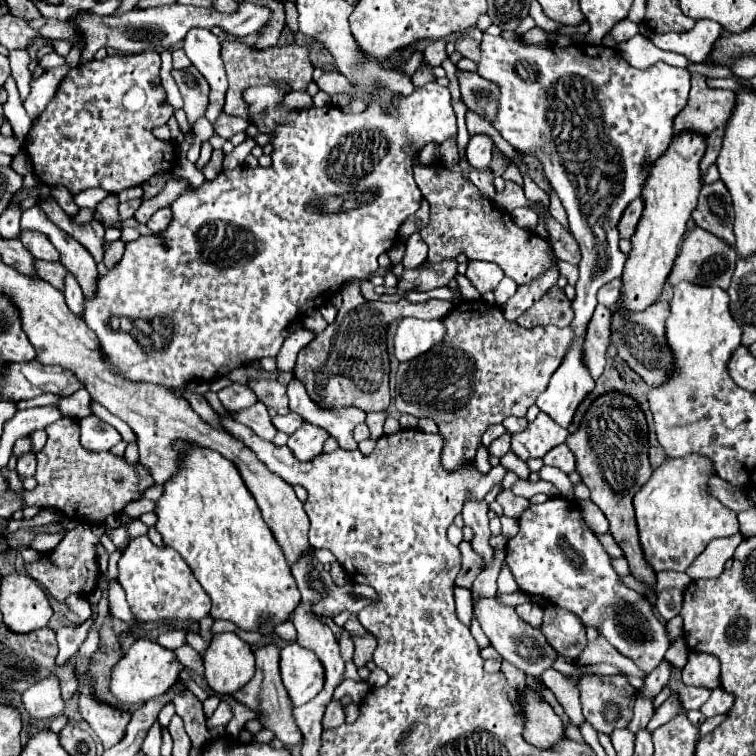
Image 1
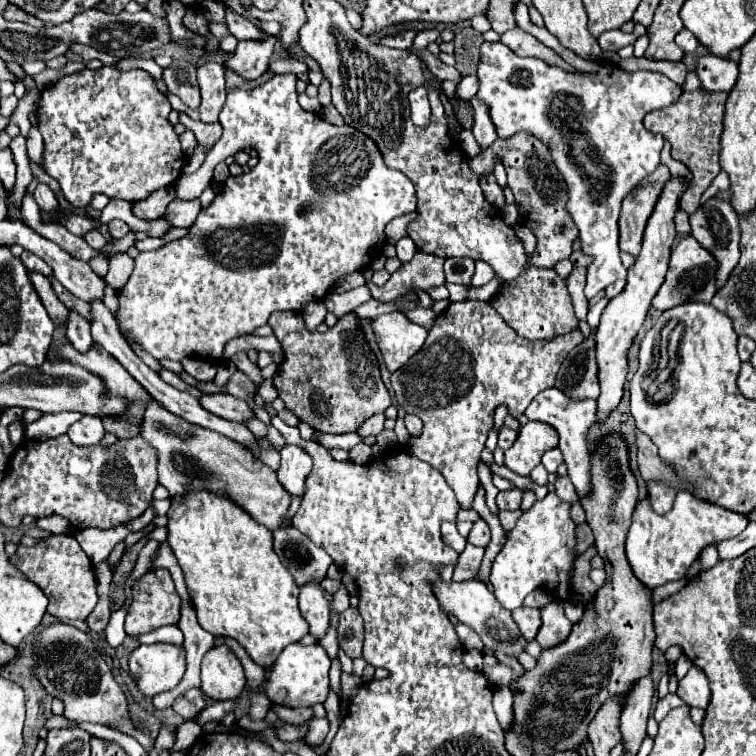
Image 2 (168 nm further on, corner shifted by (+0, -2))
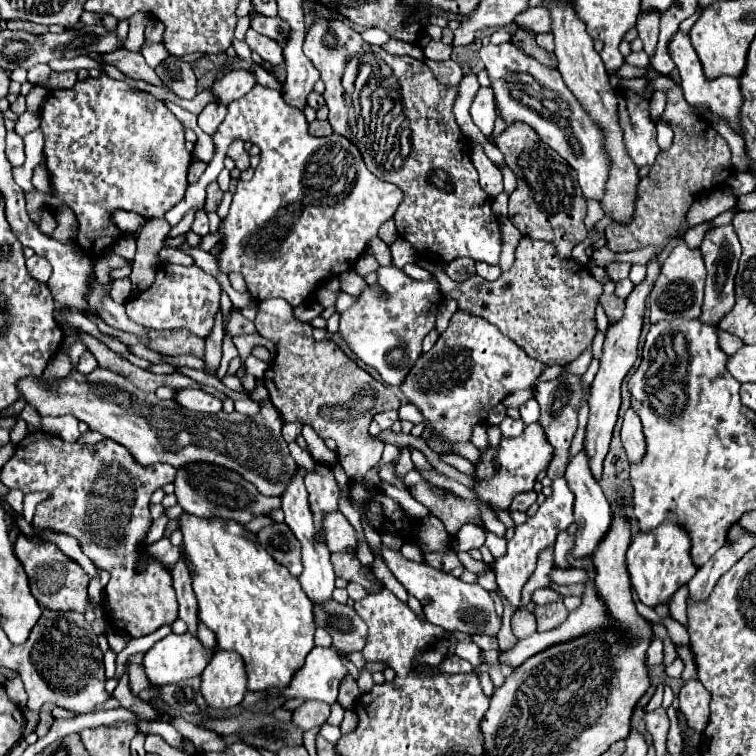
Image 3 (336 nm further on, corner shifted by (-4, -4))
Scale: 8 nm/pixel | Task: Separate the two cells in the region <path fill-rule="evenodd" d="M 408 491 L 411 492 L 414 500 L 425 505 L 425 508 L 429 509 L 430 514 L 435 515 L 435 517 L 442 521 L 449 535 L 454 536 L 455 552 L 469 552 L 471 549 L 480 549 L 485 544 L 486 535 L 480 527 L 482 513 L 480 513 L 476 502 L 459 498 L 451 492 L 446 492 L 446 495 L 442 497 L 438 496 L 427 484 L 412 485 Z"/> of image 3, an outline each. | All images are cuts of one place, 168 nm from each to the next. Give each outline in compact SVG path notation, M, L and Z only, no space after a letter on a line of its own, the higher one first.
M427 484L412 485L408 489L414 500L425 505L430 514L435 515L442 521L445 530L449 535L454 536L465 523L480 525L482 517L476 502L470 502L446 492L445 496L438 496Z
M465 523L454 535L454 551L469 552L471 549L480 549L485 544L486 535L480 525Z

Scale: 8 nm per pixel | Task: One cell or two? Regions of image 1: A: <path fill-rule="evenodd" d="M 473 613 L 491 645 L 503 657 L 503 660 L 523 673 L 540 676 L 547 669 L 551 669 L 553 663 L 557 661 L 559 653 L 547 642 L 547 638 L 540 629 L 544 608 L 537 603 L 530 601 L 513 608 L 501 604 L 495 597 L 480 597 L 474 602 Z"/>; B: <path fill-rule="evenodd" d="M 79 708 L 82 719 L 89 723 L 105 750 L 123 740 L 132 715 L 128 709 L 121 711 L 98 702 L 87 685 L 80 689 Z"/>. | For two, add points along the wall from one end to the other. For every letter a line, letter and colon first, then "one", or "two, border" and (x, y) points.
A: two, border (514, 607), (514, 611), (523, 620), (539, 628)
B: one

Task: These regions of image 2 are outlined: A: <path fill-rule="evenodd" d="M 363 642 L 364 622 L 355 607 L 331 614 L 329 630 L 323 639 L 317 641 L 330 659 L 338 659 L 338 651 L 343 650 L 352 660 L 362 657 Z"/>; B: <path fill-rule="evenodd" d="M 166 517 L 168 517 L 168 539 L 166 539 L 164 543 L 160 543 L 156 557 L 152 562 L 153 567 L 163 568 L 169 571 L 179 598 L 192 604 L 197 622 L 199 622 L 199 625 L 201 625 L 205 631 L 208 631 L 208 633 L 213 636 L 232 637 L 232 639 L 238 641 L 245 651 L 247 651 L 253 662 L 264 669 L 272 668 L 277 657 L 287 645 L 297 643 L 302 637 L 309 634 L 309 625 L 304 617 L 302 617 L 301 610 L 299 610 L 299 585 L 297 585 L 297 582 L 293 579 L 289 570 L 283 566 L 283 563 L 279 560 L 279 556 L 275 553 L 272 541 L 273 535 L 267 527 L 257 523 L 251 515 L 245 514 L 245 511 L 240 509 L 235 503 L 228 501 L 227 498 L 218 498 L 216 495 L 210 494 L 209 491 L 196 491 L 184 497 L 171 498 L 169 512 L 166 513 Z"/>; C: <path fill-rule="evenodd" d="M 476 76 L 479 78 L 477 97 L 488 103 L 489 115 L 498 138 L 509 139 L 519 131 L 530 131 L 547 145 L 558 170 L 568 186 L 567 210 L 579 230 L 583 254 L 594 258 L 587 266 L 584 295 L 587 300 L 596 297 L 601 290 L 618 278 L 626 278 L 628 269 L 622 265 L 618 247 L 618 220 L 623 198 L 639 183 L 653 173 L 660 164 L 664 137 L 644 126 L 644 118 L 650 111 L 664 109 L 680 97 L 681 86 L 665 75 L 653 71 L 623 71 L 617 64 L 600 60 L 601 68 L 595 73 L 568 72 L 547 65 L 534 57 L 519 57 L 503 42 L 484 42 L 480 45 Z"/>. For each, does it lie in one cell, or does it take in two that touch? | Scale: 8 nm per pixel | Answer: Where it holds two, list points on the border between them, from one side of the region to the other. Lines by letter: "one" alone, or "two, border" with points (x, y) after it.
A: two, border (338, 614), (335, 633), (337, 646), (340, 649)
B: two, border (166, 539), (166, 543), (172, 550), (173, 556), (181, 569), (184, 585), (192, 603)
C: one

